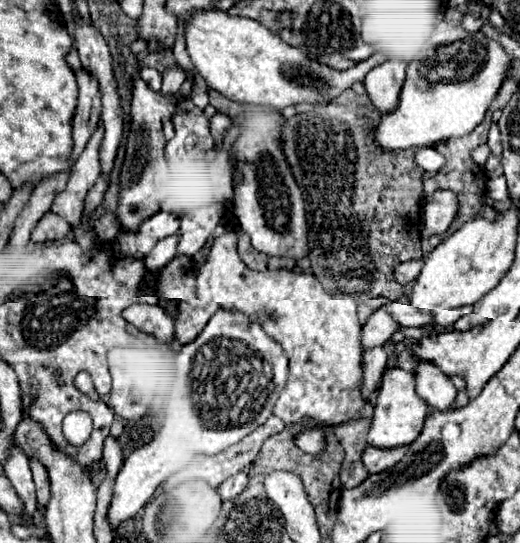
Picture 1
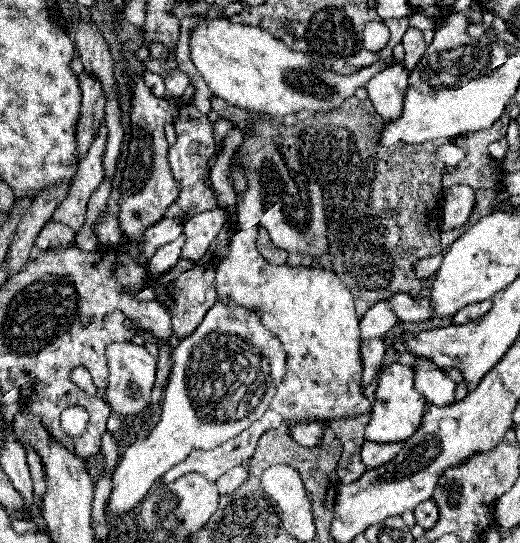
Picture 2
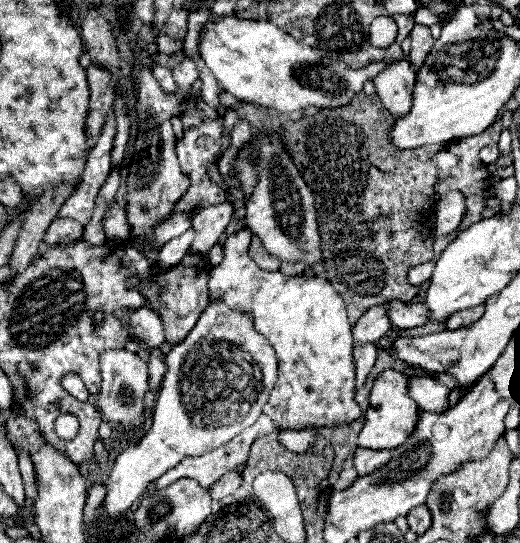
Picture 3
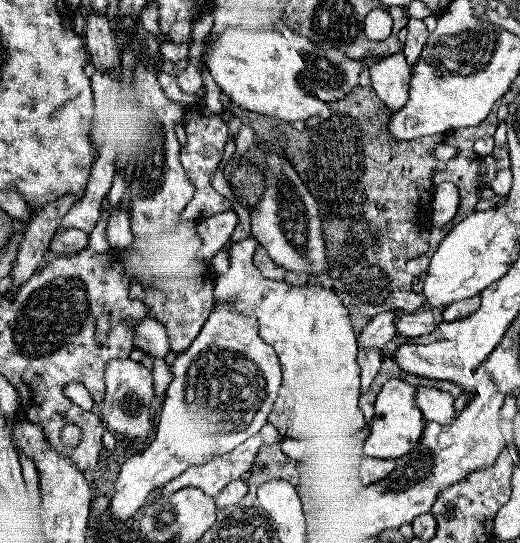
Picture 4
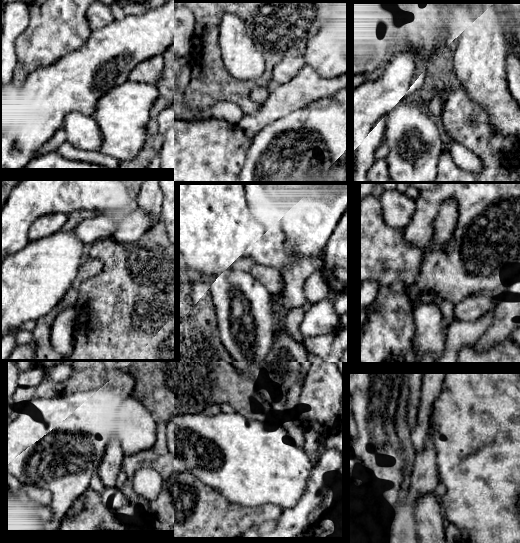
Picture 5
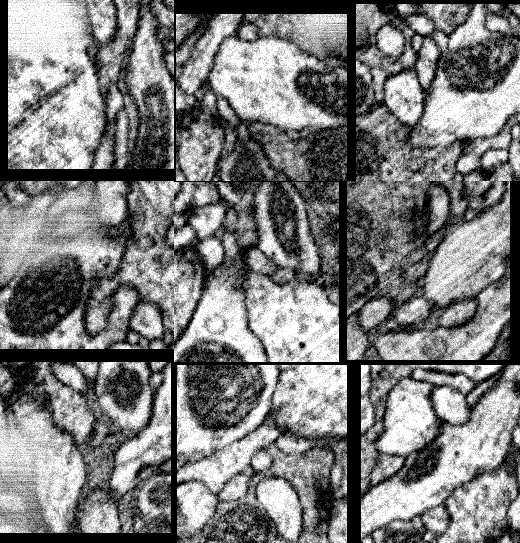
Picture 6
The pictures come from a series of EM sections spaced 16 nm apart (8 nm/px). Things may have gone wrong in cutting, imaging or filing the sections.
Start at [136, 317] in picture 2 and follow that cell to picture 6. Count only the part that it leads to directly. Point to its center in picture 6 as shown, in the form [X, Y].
[146, 319]

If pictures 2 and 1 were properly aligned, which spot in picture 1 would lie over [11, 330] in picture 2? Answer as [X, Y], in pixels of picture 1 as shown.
[30, 324]

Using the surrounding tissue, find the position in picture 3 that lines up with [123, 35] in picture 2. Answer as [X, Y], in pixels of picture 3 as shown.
[131, 29]

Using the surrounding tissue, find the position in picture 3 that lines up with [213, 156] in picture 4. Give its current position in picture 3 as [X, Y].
[209, 148]

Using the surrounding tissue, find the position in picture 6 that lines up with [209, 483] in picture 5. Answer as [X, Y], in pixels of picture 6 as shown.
[310, 58]

